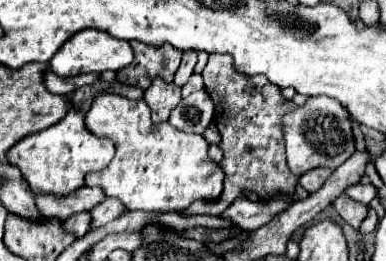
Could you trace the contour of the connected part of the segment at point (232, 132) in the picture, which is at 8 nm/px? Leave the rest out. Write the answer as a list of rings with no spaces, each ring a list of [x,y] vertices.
[[[209,55],[209,63],[203,71],[203,81],[205,91],[215,101],[215,123],[221,133],[219,149],[223,151],[219,167],[225,173],[225,183],[217,203],[193,203],[193,207],[187,207],[181,215],[221,215],[221,211],[225,211],[233,199],[243,197],[243,189],[249,189],[259,197],[265,197],[273,191],[295,193],[297,177],[293,177],[285,161],[281,115],[285,115],[285,111],[293,111],[297,105],[287,101],[281,95],[281,89],[273,87],[265,75],[237,75],[229,55]]]

